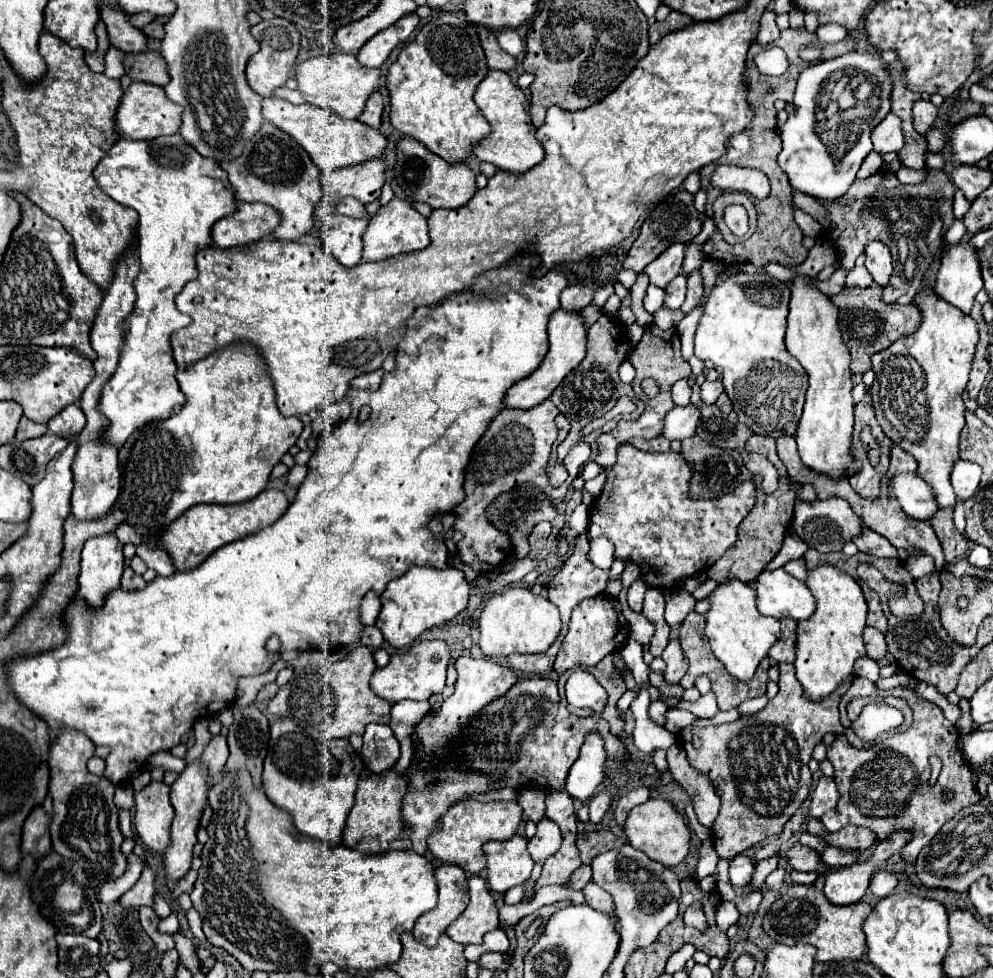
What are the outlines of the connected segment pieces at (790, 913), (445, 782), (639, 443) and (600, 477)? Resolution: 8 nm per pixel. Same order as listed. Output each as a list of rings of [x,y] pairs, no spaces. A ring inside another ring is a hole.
[[[789,884],[781,898],[777,898],[767,914],[763,916],[763,930],[775,942],[793,946],[797,942],[805,942],[817,948],[817,962],[833,962],[833,960],[859,960],[867,946],[861,932],[865,918],[871,914],[871,906],[867,902],[857,902],[849,906],[831,904],[821,890],[815,886]]]
[[[441,770],[439,772],[439,782],[427,786],[425,790],[417,790],[417,792],[407,792],[405,800],[403,800],[403,822],[409,826],[407,834],[411,834],[413,846],[411,852],[415,854],[425,854],[427,852],[427,838],[429,834],[437,828],[439,820],[443,818],[443,814],[449,810],[451,804],[455,804],[457,800],[463,800],[467,794],[473,792],[487,792],[487,778],[483,778],[483,774],[467,774],[467,770]]]
[[[657,436],[653,440],[643,440],[643,438],[631,438],[627,440],[631,446],[635,446],[637,450],[647,450],[647,452],[669,452],[669,440],[665,440],[663,436]]]
[[[601,470],[593,480],[589,480],[589,482],[585,482],[585,490],[587,492],[591,492],[593,496],[599,496],[601,494],[601,490],[603,490],[603,484],[605,484],[605,470]]]

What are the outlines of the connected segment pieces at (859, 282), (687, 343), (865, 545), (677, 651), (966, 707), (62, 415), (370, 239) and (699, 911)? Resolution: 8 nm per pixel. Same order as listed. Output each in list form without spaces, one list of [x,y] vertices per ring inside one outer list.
[[[855,266],[853,270],[847,272],[847,286],[861,286],[863,288],[863,286],[871,286],[871,282],[873,282],[873,278],[865,266]]]
[[[703,306],[691,310],[677,326],[677,332],[681,336],[681,356],[683,356],[683,360],[689,360],[689,356],[693,356],[693,336],[695,336],[695,326],[697,326],[701,314],[703,314]]]
[[[865,528],[863,534],[859,538],[855,538],[855,546],[865,552],[865,554],[871,554],[871,556],[881,556],[881,558],[897,558],[897,548],[893,548],[889,544],[887,538],[883,538],[881,534]]]
[[[671,640],[669,646],[663,650],[663,660],[665,660],[665,670],[663,670],[665,682],[677,684],[687,672],[687,660],[683,658],[683,652],[677,640]]]
[[[961,698],[958,706],[961,708],[961,718],[956,722],[956,727],[960,734],[968,734],[973,731],[969,700]]]
[[[71,404],[47,422],[47,432],[71,440],[83,430],[83,426],[85,426],[83,410],[77,404]]]
[[[393,198],[385,206],[381,206],[375,216],[371,216],[369,228],[367,228],[365,236],[363,236],[363,246],[365,246],[363,248],[363,260],[367,260],[367,262],[377,262],[377,260],[385,260],[385,258],[397,256],[397,254],[423,250],[423,248],[429,246],[427,218],[421,216],[411,206],[411,202],[401,200],[401,198]]]
[[[695,902],[695,904],[691,904],[691,906],[685,910],[685,916],[683,916],[683,920],[685,920],[685,924],[687,924],[687,926],[693,926],[693,928],[697,928],[699,932],[705,932],[705,930],[709,928],[709,922],[707,922],[707,918],[705,918],[703,904],[701,904],[701,902]]]

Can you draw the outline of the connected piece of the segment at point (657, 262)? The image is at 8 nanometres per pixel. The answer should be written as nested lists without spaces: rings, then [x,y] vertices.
[[[673,244],[659,258],[655,258],[649,266],[645,266],[643,272],[649,276],[649,284],[665,288],[675,276],[681,274],[683,248],[685,248],[683,244]]]

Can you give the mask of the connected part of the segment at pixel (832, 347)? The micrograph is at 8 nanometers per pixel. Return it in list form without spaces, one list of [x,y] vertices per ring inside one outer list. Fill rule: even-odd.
[[[799,276],[799,278],[793,280],[785,346],[787,346],[789,354],[799,360],[799,364],[805,368],[805,372],[809,376],[809,390],[807,390],[805,410],[803,410],[795,440],[797,440],[799,456],[801,456],[803,464],[807,468],[819,472],[819,474],[825,474],[831,480],[851,478],[859,470],[857,464],[855,464],[855,458],[853,458],[853,444],[851,444],[851,436],[853,436],[853,406],[855,406],[853,398],[851,398],[851,390],[853,390],[855,384],[851,380],[849,354],[847,354],[847,346],[843,346],[843,338],[841,338],[841,330],[837,326],[837,320],[839,320],[839,310],[835,310],[835,306],[831,306],[831,300],[813,286],[811,278]]]

